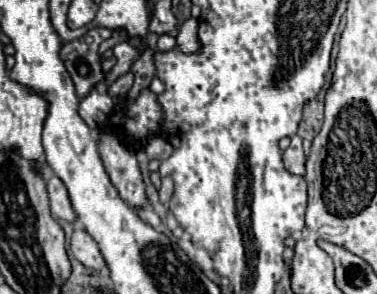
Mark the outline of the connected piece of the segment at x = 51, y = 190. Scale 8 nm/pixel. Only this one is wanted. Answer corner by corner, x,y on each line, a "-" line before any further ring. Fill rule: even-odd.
50,175
48,181
46,181
46,189
48,189
48,197
50,197
52,215
56,219
76,223
76,213
70,205
70,197
68,197
68,191
66,191
64,183
56,175

